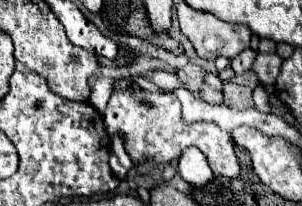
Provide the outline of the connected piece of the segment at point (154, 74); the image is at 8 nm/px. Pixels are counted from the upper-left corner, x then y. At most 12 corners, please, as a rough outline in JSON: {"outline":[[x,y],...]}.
{"outline":[[148,70],[148,82],[168,92],[182,86],[174,72]]}

